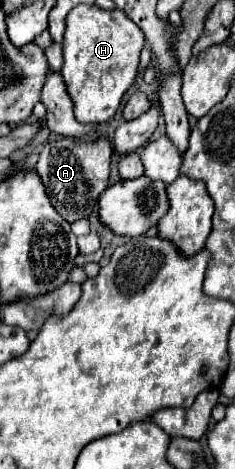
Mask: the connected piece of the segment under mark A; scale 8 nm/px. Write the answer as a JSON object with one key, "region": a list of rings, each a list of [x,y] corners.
{"region":[[[106,136],[96,140],[80,140],[80,138],[60,138],[54,146],[44,148],[40,152],[40,160],[36,164],[36,172],[40,174],[46,192],[52,200],[52,206],[60,216],[68,222],[76,222],[80,218],[88,218],[98,204],[98,196],[108,186],[110,180],[110,158],[112,158],[112,142]]]}

